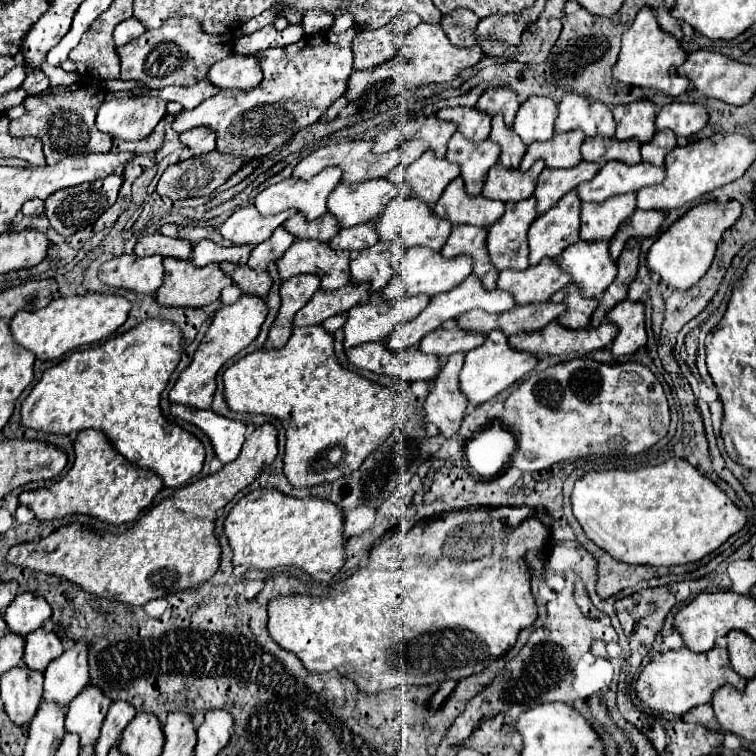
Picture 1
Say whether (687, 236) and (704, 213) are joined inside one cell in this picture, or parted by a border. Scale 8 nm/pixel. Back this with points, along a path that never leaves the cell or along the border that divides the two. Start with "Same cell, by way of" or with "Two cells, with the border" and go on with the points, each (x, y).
Same cell, by way of (698, 235)

